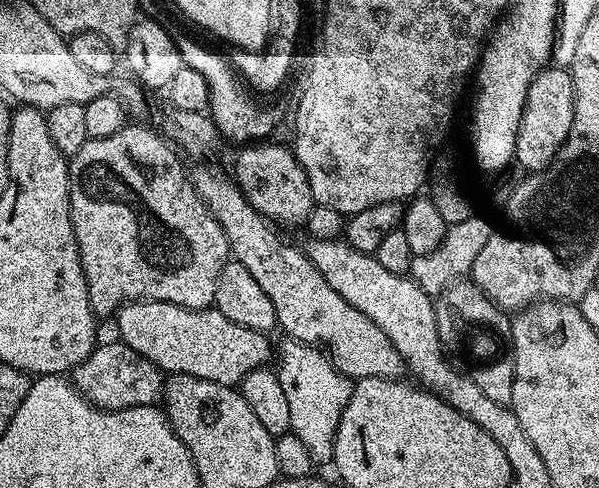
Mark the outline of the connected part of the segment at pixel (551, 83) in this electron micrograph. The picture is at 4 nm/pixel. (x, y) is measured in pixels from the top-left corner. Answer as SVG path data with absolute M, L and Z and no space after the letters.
M547 66L536 74L536 78L528 86L528 96L524 102L524 112L520 118L520 130L516 134L516 150L514 160L527 173L540 172L547 168L556 158L560 146L568 138L568 130L572 130L572 114L574 113L574 91L569 71L562 66Z

